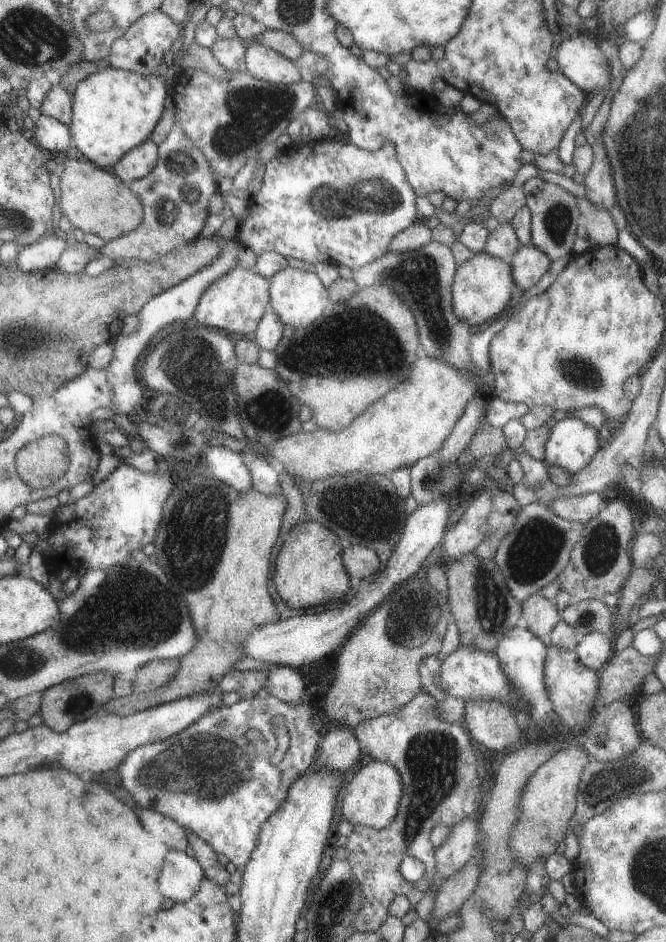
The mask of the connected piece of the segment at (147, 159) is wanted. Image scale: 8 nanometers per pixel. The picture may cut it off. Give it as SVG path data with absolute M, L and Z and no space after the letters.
M146 139L120 158L112 168L113 173L127 184L144 178L158 162L157 148L155 142Z

